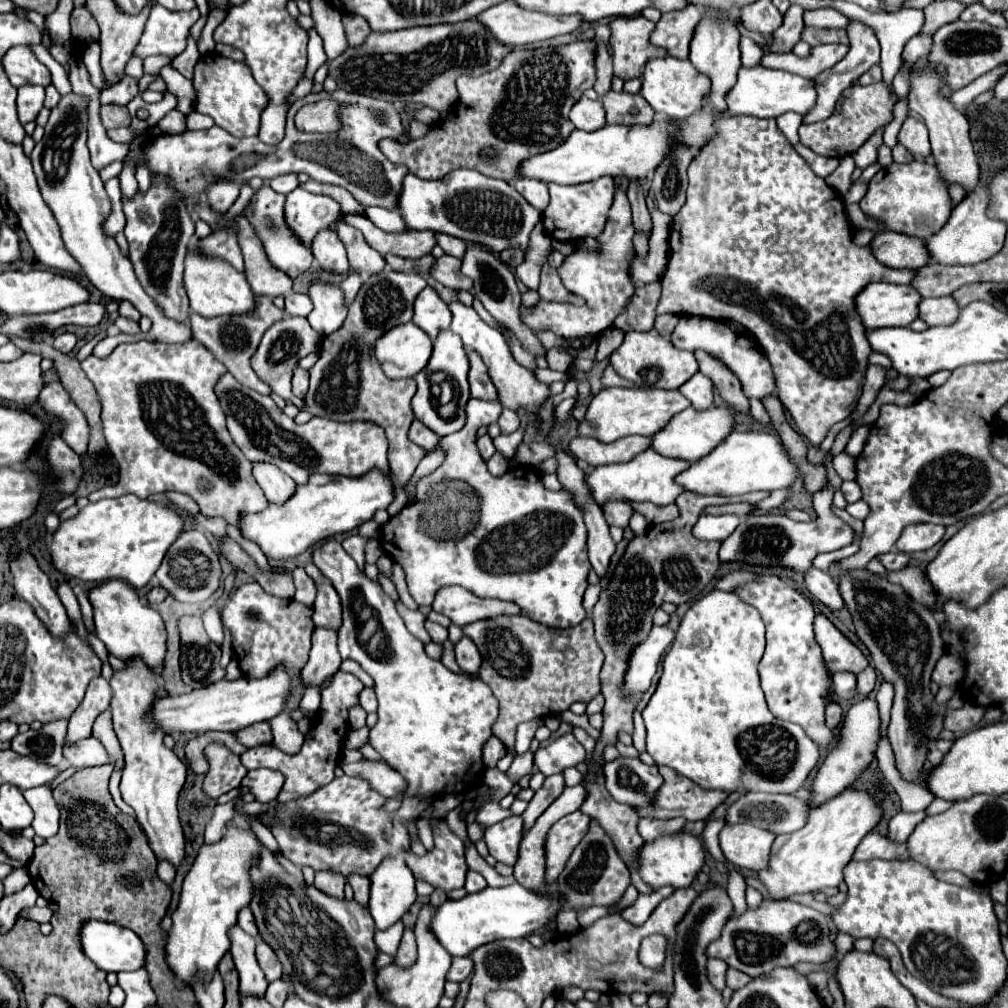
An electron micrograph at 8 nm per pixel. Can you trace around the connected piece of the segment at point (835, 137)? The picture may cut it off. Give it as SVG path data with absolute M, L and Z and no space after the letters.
M885 82L879 84L869 84L869 86L861 86L855 84L849 88L849 94L845 100L839 102L837 110L833 116L829 116L827 120L815 122L815 124L801 124L799 128L799 142L807 148L811 148L815 154L821 156L835 156L835 158L843 158L847 154L853 154L859 146L863 146L869 136L889 124L893 120L893 104L897 102L897 96L889 92Z

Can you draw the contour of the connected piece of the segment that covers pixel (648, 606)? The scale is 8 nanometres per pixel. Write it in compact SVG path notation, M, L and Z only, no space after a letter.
M757 491L742 496L703 496L703 494L691 494L683 492L677 498L679 516L671 522L661 522L649 526L645 536L635 536L617 568L613 570L609 584L605 590L601 590L601 596L597 604L593 606L591 620L595 624L595 638L605 654L605 664L601 670L601 692L605 696L605 708L603 708L603 728L601 728L601 740L595 746L597 762L603 766L601 752L605 746L613 746L617 742L617 732L625 731L632 735L634 731L633 712L641 700L643 694L637 694L637 698L625 698L625 670L629 666L629 654L633 652L633 646L639 646L651 626L653 626L653 614L661 608L663 600L671 604L685 604L693 602L697 596L703 594L707 584L715 578L719 572L719 542L697 540L691 530L697 522L697 518L703 514L703 510L711 504L728 504L738 502L757 503L769 495L767 491Z

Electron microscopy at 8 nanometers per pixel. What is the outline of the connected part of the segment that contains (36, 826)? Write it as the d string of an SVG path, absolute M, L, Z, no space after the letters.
M39 786L39 788L25 790L23 794L35 812L35 820L31 824L35 834L39 834L43 838L55 836L57 828L59 828L59 808L51 796L51 788Z

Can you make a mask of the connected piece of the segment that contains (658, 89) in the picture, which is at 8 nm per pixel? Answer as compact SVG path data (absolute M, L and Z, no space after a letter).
M673 56L649 60L645 64L641 82L643 82L641 94L653 106L653 110L673 120L685 120L697 110L701 110L703 98L711 90L711 80L705 74L699 74L689 60L679 60Z

